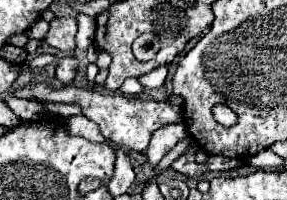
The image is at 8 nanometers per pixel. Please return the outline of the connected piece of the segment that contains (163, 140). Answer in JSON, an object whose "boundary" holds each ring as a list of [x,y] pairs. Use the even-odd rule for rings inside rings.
{"boundary":[[[175,123],[175,125],[165,125],[161,129],[157,129],[157,133],[153,133],[149,149],[147,149],[147,159],[157,165],[179,141],[187,139],[189,131],[185,123]]]}

